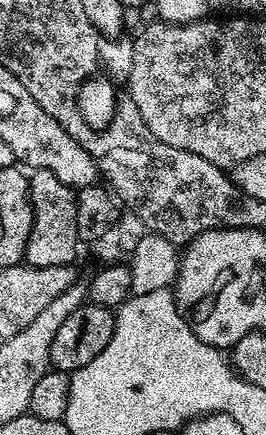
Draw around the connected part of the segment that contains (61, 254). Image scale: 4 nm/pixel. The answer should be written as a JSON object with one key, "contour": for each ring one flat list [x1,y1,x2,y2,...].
{"contour":[[49,169,32,170,29,175,31,192,31,212,35,220,31,236,27,242,25,256,29,267,65,267,74,264,75,254,81,248,81,240,77,233,77,201,76,188,65,185,57,173,49,173]]}

